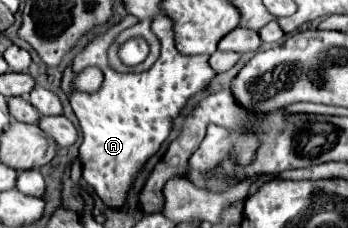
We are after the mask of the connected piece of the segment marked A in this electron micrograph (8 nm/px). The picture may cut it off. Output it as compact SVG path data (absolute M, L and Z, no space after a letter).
M126 16L120 24L110 28L104 36L94 38L82 52L76 54L72 70L82 72L88 66L98 66L104 72L104 82L98 92L72 92L70 104L80 120L82 144L80 144L80 164L82 178L106 204L118 208L126 200L126 192L142 168L142 164L160 148L172 130L172 120L178 116L186 100L214 78L214 70L208 66L208 56L182 56L174 46L172 20L158 16L152 20L152 32L156 32L162 52L154 66L140 74L120 74L108 66L106 52L116 36L134 26L138 20Z

